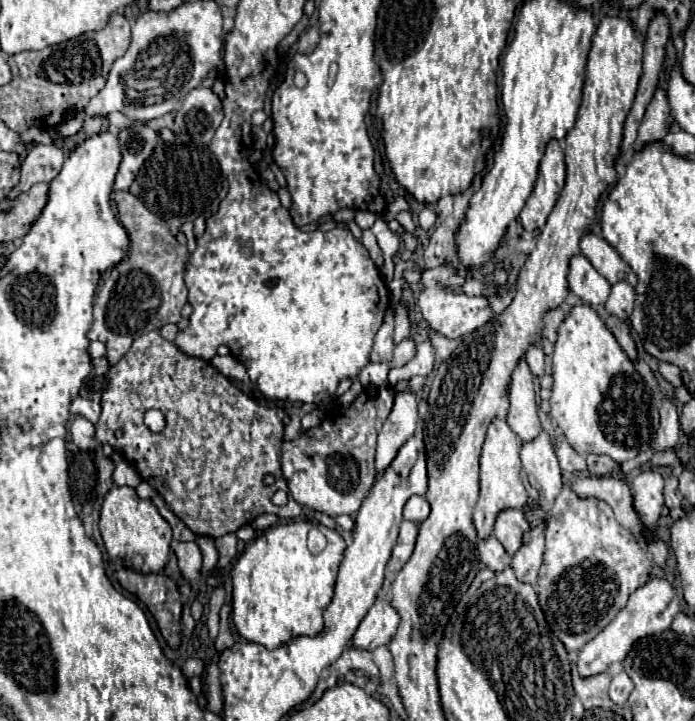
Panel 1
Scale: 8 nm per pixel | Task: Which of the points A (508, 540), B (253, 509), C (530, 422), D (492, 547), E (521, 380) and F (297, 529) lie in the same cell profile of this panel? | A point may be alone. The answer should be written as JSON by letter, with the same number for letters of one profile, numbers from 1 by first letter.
{"A":1,"B":2,"C":3,"D":4,"E":3,"F":5}

